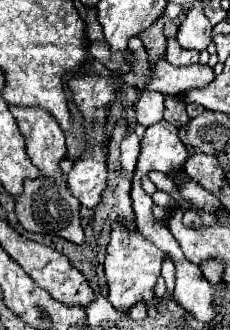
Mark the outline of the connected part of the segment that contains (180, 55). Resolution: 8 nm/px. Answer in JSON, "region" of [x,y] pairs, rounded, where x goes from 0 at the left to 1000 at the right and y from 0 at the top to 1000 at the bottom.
{"region":[[[730,115],[722,182],[739,182],[739,194],[757,194],[757,200],[817,200],[817,194],[852,194],[861,176],[870,176],[870,158],[800,152],[800,145],[783,145],[765,115]]]}

